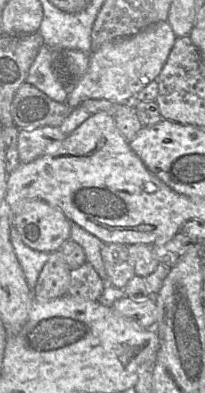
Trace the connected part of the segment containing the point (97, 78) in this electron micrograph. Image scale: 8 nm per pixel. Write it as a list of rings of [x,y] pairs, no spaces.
[[[161,21],[133,36],[103,44],[90,54],[88,69],[69,90],[66,104],[75,109],[87,99],[104,99],[119,104],[135,102],[137,93],[158,77],[176,37],[170,24]]]

